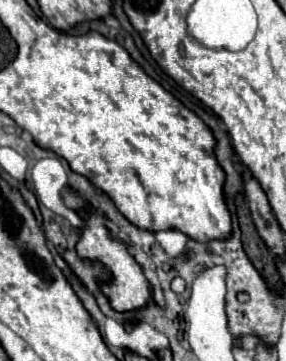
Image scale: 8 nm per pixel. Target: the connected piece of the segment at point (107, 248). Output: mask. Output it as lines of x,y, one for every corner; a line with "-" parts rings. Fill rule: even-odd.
99,213
83,215
83,219
85,219
85,229
81,231
81,239
77,243
77,253
81,257
89,257
93,261
101,261
113,273
111,281
107,285
103,285
103,291
109,297
113,309
117,309
117,311
131,311
131,309
139,309
139,307
149,305
151,299
153,299
151,287
149,287
149,283
147,283
147,279
143,275
143,269
129,255
125,245
109,237
105,221
103,221
103,217

